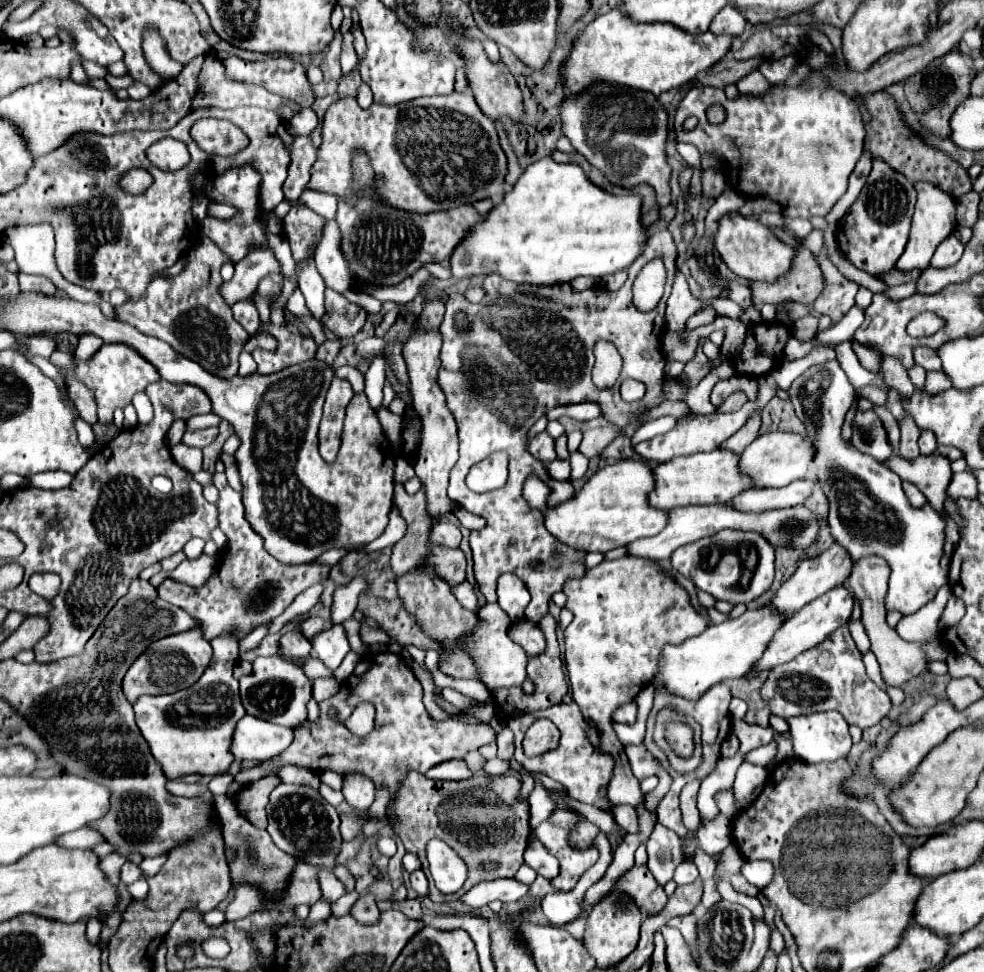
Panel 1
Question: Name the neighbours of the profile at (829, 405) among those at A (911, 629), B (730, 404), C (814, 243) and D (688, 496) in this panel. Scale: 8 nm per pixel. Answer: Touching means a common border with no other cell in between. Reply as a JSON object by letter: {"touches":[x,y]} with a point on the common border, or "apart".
{"A":{"touches":[926,603]},"B":"apart","C":"apart","D":"apart"}

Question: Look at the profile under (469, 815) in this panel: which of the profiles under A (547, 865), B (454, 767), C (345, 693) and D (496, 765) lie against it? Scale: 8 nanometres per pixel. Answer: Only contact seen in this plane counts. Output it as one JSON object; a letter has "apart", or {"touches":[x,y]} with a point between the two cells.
{"A":{"touches":[526,847]},"B":{"touches":[447,780]},"C":{"touches":[400,785]},"D":{"touches":[497,775]}}

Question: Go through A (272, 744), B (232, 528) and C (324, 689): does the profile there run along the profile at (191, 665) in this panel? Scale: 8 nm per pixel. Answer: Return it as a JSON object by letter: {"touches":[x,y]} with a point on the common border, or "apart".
{"A":"apart","B":{"touches":[202,633]},"C":"apart"}

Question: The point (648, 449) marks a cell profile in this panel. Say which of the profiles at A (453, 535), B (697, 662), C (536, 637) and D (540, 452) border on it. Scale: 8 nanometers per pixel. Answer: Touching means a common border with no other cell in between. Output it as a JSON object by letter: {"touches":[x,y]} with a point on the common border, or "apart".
{"A":"apart","B":"apart","C":"apart","D":"apart"}

